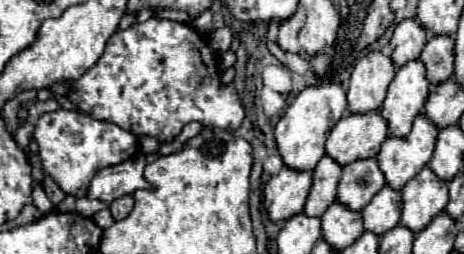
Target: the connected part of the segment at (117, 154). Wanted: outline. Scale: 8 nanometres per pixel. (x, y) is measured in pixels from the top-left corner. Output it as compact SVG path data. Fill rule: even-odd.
M66 108L42 114L34 130L34 140L40 150L42 170L52 176L64 194L74 198L88 196L90 182L102 168L120 164L138 152L138 138L132 132Z

